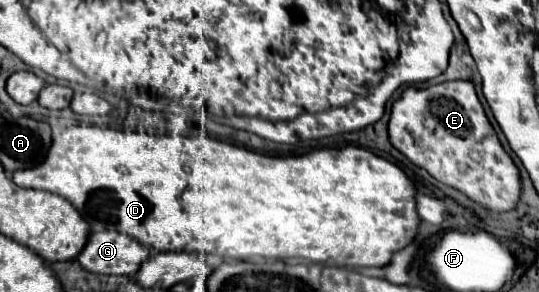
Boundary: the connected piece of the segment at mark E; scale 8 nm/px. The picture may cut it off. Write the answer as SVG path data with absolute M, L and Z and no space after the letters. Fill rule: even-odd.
M447 81L439 85L431 85L425 89L409 87L403 91L401 99L397 99L391 107L389 119L389 139L391 145L401 151L413 165L425 169L431 177L461 191L471 201L483 205L491 211L513 211L521 197L521 173L513 159L503 149L495 129L491 127L483 105L475 93L475 85L471 81Z

